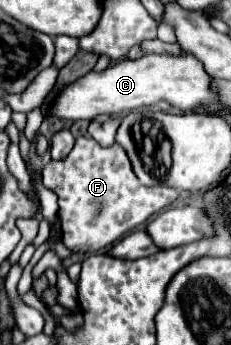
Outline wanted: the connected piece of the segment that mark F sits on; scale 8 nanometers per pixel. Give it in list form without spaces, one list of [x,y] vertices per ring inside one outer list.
[[[77,138],[73,150],[63,160],[51,160],[43,168],[43,186],[59,198],[59,218],[63,244],[71,252],[97,252],[123,238],[127,232],[147,222],[153,214],[169,206],[179,192],[165,186],[143,186],[119,144],[103,148],[93,138]]]

